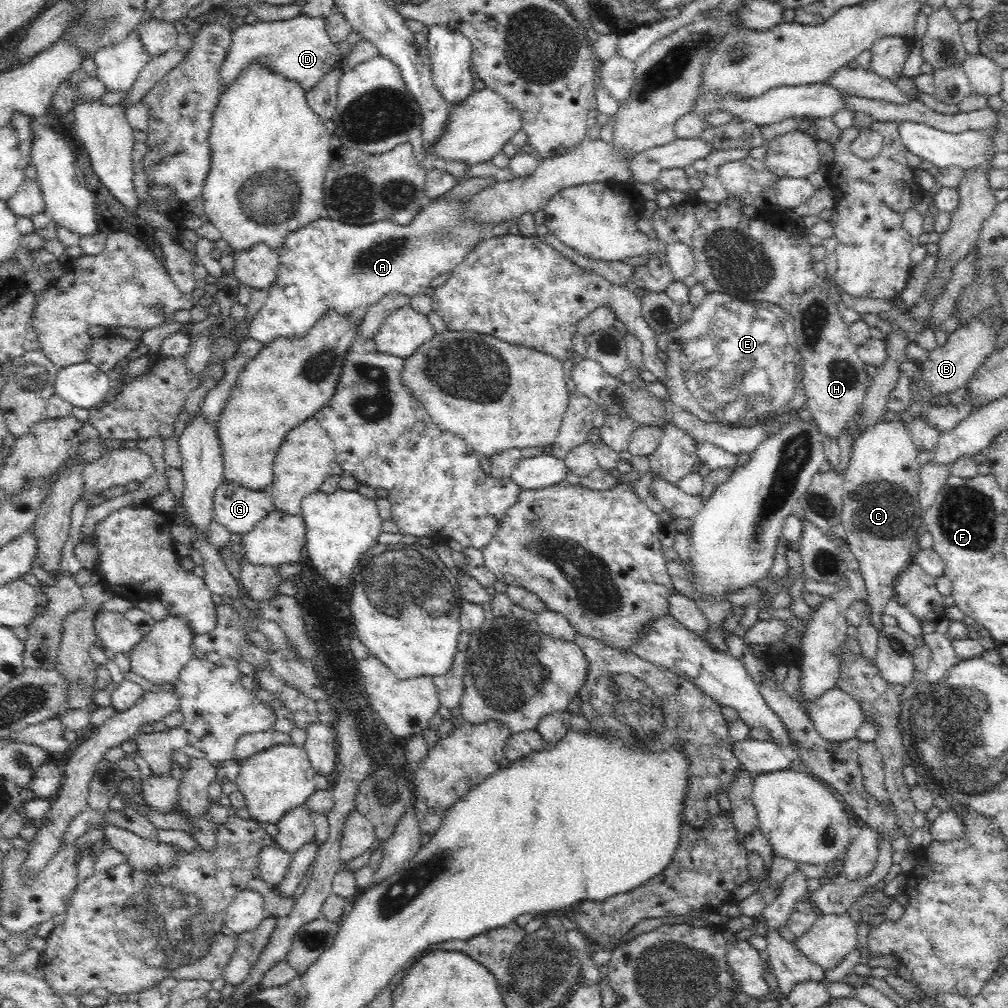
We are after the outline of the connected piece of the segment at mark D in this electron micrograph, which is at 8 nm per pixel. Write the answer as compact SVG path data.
M302 14L289 20L245 24L231 31L231 47L220 72L220 93L240 76L250 62L261 62L265 68L296 81L305 93L310 92L325 74L338 67L342 59L338 48L327 36L325 26L324 19Z

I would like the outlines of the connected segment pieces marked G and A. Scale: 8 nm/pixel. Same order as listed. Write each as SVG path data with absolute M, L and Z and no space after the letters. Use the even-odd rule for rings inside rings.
M225 481L213 497L213 520L230 533L249 534L262 519L275 512L273 496Z
M441 197L431 199L428 204L425 204L420 208L415 218L406 226L387 220L379 220L378 222L366 225L344 224L337 220L328 219L326 218L326 214L323 214L311 224L291 232L276 250L279 255L279 264L275 282L267 288L268 297L256 316L252 318L250 327L248 328L248 336L260 340L264 344L268 344L278 336L286 338L303 337L313 325L316 324L316 321L320 320L320 318L323 317L326 312L329 312L330 309L335 309L335 312L338 313L338 315L359 314L367 306L380 302L382 298L390 294L401 294L402 296L408 296L409 298L420 294L426 294L426 288L431 286L431 282L434 278L450 275L480 242L484 242L487 237L492 236L490 227L483 226L483 224L477 224L477 222L471 222L471 220L465 220L465 216L463 216L463 206L467 205L468 201L469 200L467 199L465 199L465 201L459 201L454 198L443 200Z

